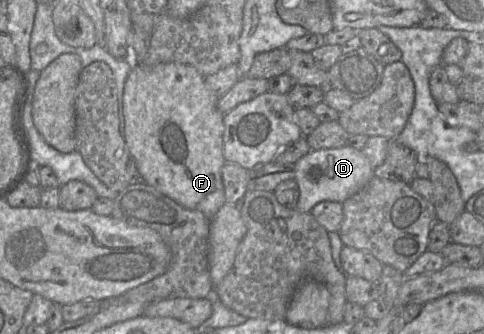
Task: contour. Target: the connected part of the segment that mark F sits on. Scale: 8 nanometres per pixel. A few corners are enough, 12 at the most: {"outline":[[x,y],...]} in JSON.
{"outline":[[183,63],[138,64],[124,140],[144,183],[211,220],[224,114]]}

